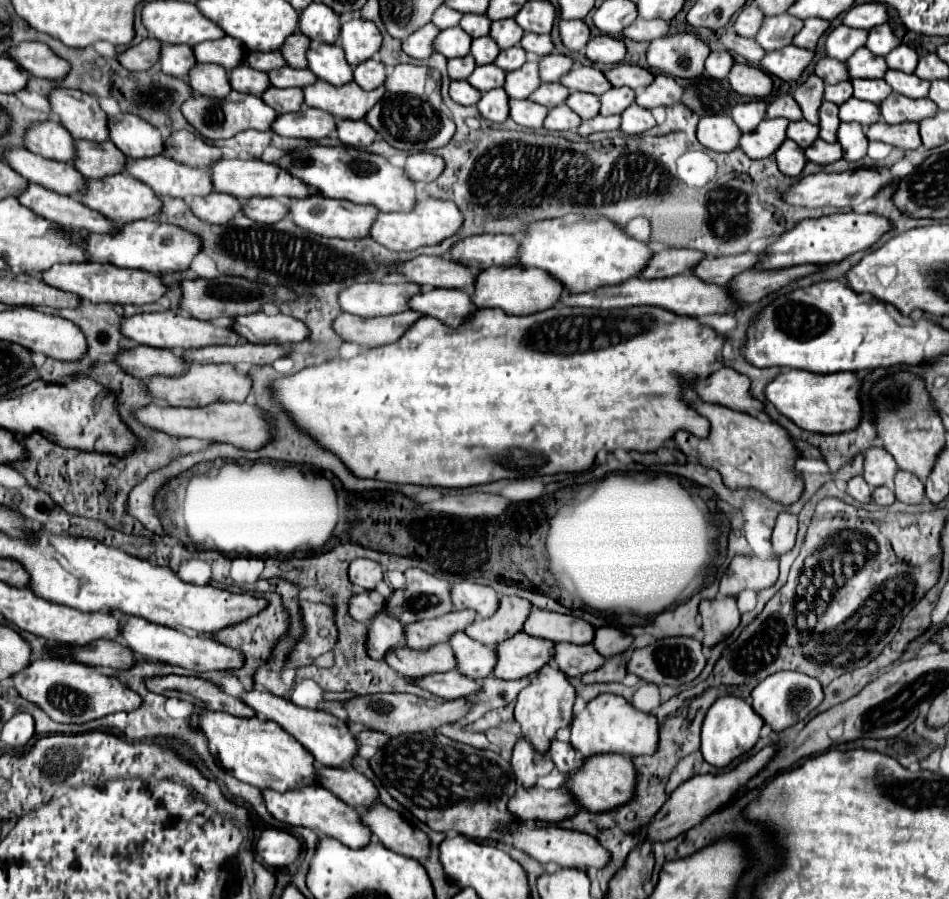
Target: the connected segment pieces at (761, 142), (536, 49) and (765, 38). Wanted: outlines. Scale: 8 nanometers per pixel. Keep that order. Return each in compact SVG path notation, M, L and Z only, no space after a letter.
M764 118L754 132L742 134L740 146L750 158L768 158L786 140L786 128L788 128L786 118L776 118L776 120Z
M526 34L526 36L522 38L520 46L522 46L526 52L536 54L538 58L544 58L544 56L548 56L548 54L554 50L552 38L550 38L548 34Z
M782 14L782 16L772 16L766 18L760 32L756 34L756 42L766 50L780 50L788 44L792 44L794 36L802 30L804 22L796 16Z

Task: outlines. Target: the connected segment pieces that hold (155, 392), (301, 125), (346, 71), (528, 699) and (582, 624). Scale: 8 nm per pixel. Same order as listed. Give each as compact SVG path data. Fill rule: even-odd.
M190 364L188 372L180 378L150 378L148 390L158 400L164 400L168 406L208 406L214 402L246 402L252 390L252 378L244 372L238 372L232 364Z
M304 106L298 114L282 114L274 120L272 130L288 138L304 138L318 142L336 130L336 118L318 108Z
M312 44L308 50L308 68L334 86L352 82L352 68L338 44Z
M552 666L542 668L538 682L526 686L518 694L518 702L516 702L516 708L514 708L514 720L520 724L522 736L534 746L536 752L546 756L550 742L556 738L556 732L560 728L570 726L574 698L576 698L576 692L572 688L572 684L566 680L566 674L552 668Z
M532 608L524 632L536 638L546 638L552 642L572 642L572 644L590 644L594 640L594 626L582 618L566 616L558 612L548 612Z

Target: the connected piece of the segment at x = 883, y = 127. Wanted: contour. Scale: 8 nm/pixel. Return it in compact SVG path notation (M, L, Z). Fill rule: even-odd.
M880 120L880 122L866 128L866 138L886 142L886 144L896 146L900 150L916 150L922 144L916 122L902 122L896 126L890 126Z

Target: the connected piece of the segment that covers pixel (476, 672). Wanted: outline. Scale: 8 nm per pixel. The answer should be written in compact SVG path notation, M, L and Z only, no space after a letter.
M456 632L450 638L450 646L458 660L458 670L462 670L462 674L466 674L474 680L484 680L484 678L492 676L494 664L498 660L494 648L488 648L488 646L472 640L464 632Z

